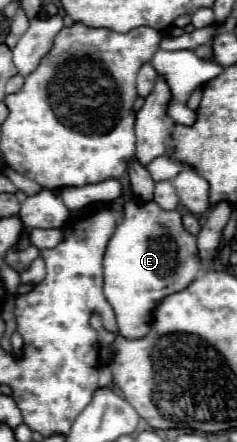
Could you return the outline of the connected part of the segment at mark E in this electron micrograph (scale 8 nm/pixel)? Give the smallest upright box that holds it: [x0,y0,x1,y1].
[104,201,200,339]

